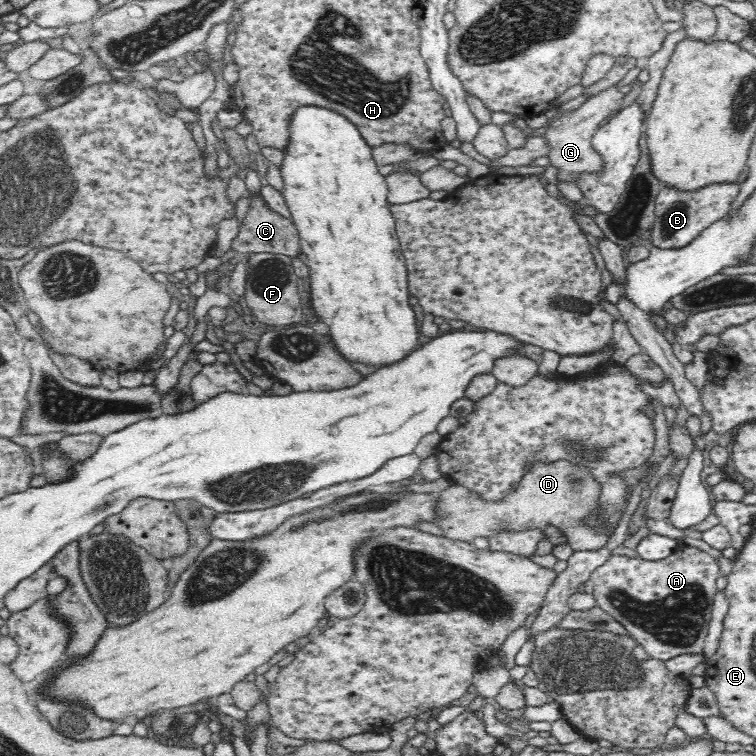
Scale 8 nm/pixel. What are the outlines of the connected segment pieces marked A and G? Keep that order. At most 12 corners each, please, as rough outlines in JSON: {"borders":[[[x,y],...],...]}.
{"borders":[[[684,545],[612,555],[597,606],[650,657],[702,652],[720,576]],[[612,87],[573,110],[551,105],[541,134],[558,183],[602,174],[596,130],[622,108]]]}

